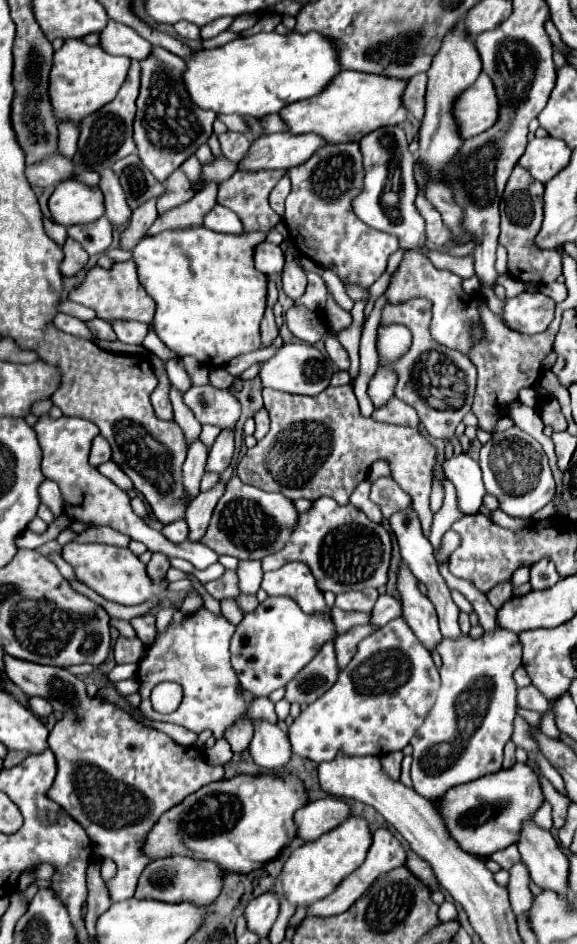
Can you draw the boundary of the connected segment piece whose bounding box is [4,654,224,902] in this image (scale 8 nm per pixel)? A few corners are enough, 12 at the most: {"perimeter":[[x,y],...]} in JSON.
{"perimeter":[[8,654],[24,694],[60,694],[48,798],[132,898],[162,812],[224,766],[64,668]]}

